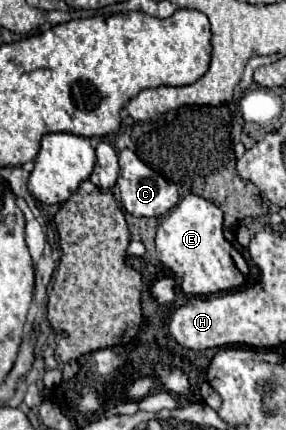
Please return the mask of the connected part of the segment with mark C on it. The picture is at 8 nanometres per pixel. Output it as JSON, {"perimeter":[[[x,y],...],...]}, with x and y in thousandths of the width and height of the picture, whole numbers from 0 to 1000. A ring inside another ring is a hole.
{"perimeter":[[[437,344],[416,353],[416,386],[423,386],[416,419],[409,419],[416,456],[423,456],[430,484],[451,498],[465,498],[465,502],[563,502],[619,479],[619,470],[626,470],[619,437],[605,428],[591,428],[570,409],[535,400],[521,386],[507,386],[465,349]]]}

